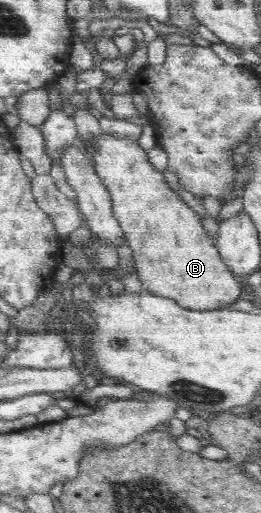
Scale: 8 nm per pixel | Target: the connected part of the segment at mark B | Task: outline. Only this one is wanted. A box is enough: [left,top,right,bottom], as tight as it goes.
[90,133,241,311]

